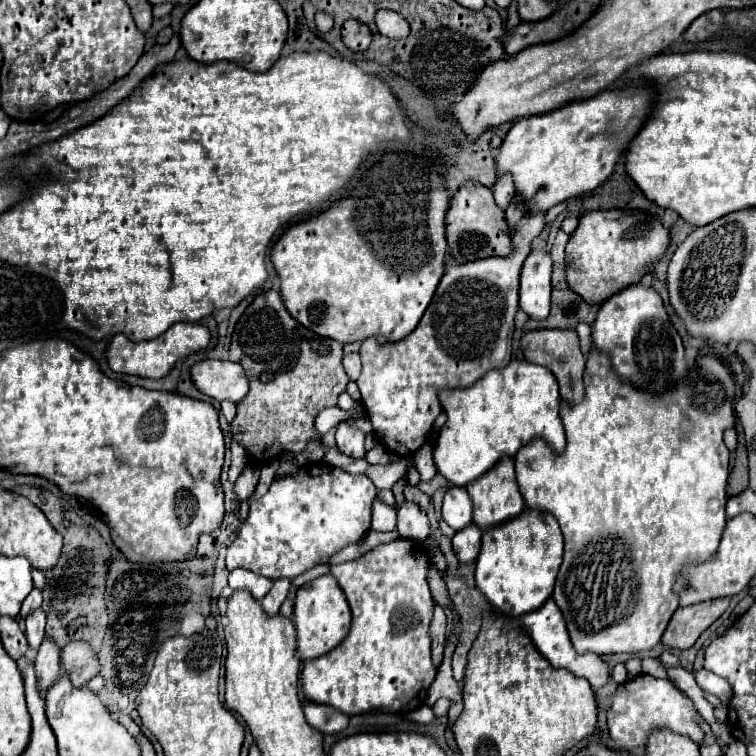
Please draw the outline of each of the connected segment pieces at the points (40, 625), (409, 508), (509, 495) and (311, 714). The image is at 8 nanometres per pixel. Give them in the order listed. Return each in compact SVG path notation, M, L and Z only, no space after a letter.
M42 608L32 610L32 614L26 616L26 638L32 648L38 648L44 640L44 624L46 624L46 614Z
M404 502L404 504L398 506L398 526L396 526L396 530L400 532L402 538L424 542L430 534L428 516L420 510L418 504Z
M500 458L500 462L496 462L488 474L476 478L476 482L468 484L466 490L474 502L474 524L478 524L482 530L512 520L524 510L524 498L514 478L514 458Z
M304 700L302 710L304 710L304 716L306 716L306 722L310 726L318 728L324 734L334 734L334 732L340 732L340 730L344 730L348 726L350 716L336 710L336 708L332 708L332 706Z

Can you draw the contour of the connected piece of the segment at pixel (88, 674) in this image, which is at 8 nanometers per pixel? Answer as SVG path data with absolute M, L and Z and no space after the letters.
M70 642L60 650L60 666L74 682L74 686L86 684L98 674L98 658L86 642Z

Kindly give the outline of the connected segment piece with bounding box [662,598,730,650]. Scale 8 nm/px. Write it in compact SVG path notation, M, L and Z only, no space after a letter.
M718 598L718 600L708 600L694 606L678 608L662 636L662 644L678 650L692 648L698 636L726 612L728 604L730 598Z

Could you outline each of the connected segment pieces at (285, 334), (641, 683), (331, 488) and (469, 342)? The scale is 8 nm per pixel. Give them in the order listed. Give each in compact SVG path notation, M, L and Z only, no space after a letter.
M276 290L258 294L244 310L240 320L236 322L228 354L228 360L242 364L250 380L248 394L238 402L238 414L232 422L232 436L246 448L248 456L258 464L278 458L282 452L288 450L298 454L312 438L318 438L314 418L320 410L336 406L338 396L346 390L346 384L350 382L342 366L342 344L336 340L322 338L298 324L284 308L282 298Z
M642 674L630 682L620 684L612 698L612 706L608 710L608 730L614 740L616 750L628 752L642 752L650 730L654 728L668 728L678 734L690 736L696 744L702 744L704 732L696 722L696 708L692 700L678 690L670 680L658 680L654 676Z
M312 462L302 466L296 474L276 476L268 492L250 504L248 518L240 524L238 536L228 546L226 568L246 568L254 574L266 576L270 580L278 578L296 578L298 574L326 564L332 554L342 548L360 542L370 530L372 522L372 502L376 498L376 488L370 478L364 474L348 474L340 468L332 468L326 462Z
M544 212L526 214L512 226L512 244L516 246L516 254L512 258L482 258L468 264L448 266L442 276L436 294L426 308L422 320L416 330L398 342L378 342L368 338L362 342L362 374L356 380L362 392L362 404L366 408L368 418L372 420L376 438L396 456L412 456L424 442L426 436L442 412L438 402L440 388L456 388L456 386L472 386L478 378L482 378L488 370L504 368L510 362L510 342L514 332L514 314L518 310L518 280L524 258L530 254L532 240L544 230Z

